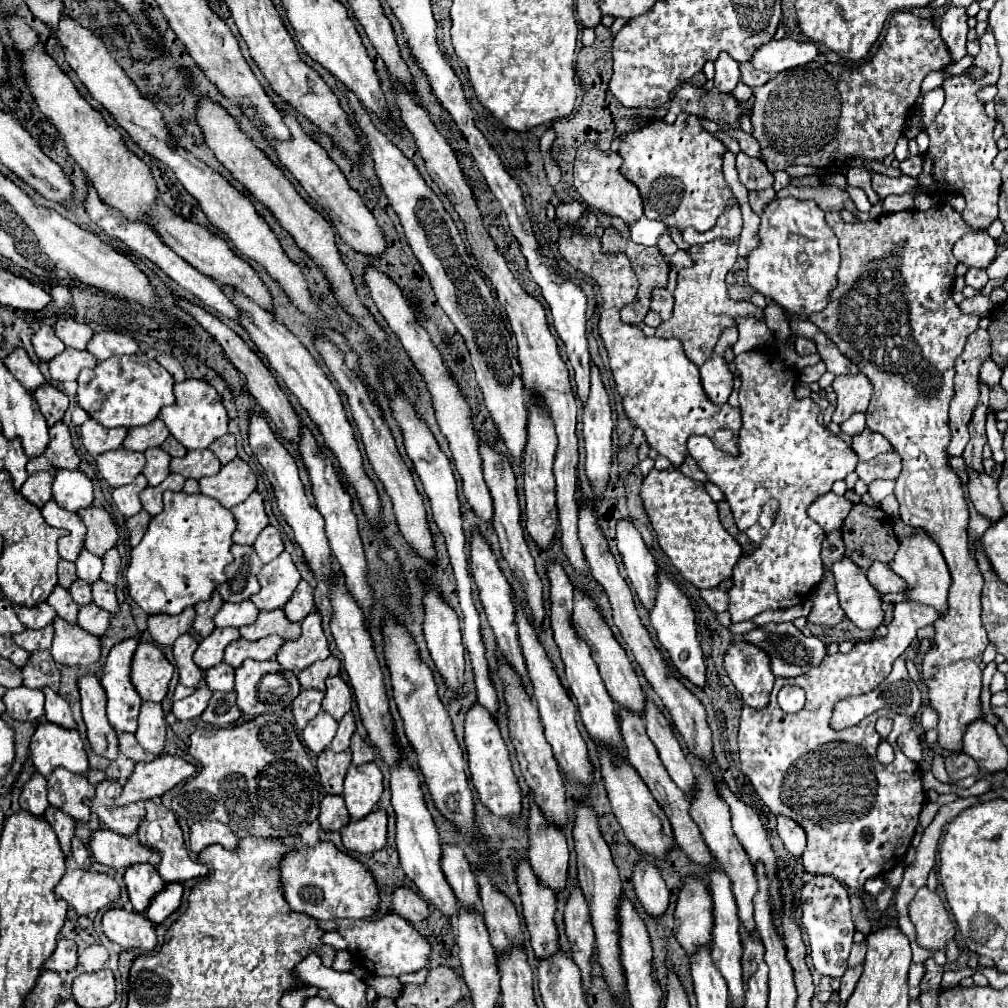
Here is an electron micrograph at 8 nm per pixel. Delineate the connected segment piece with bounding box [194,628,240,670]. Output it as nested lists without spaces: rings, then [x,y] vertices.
[[[214,628],[214,632],[210,636],[206,636],[198,650],[194,652],[194,662],[200,670],[208,670],[214,664],[220,664],[224,660],[224,648],[238,640],[240,632],[238,628]]]

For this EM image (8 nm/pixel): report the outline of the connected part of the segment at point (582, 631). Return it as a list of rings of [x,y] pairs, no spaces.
[[[574,592],[574,628],[578,632],[578,636],[590,646],[592,650],[592,658],[594,662],[598,664],[598,670],[600,670],[600,676],[606,684],[606,690],[610,694],[610,698],[614,700],[616,706],[624,708],[624,710],[630,710],[630,712],[636,712],[644,718],[644,704],[646,704],[646,696],[640,688],[640,682],[638,682],[638,676],[624,652],[624,648],[614,640],[612,636],[612,630],[606,626],[604,618],[598,614],[596,606],[592,604],[592,600],[588,596],[584,596],[582,592]]]

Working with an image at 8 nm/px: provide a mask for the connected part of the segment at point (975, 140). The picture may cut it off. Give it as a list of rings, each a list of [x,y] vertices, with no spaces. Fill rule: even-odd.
[[[986,32],[982,36],[982,40],[980,40],[980,52],[974,58],[974,64],[972,66],[984,70],[986,74],[980,80],[974,80],[968,72],[964,72],[964,74],[946,78],[944,84],[942,84],[942,88],[946,92],[946,102],[944,102],[942,110],[938,112],[936,120],[932,122],[932,126],[926,130],[926,134],[930,136],[930,148],[924,154],[924,170],[918,176],[918,180],[920,180],[922,192],[928,192],[928,194],[936,194],[936,190],[938,192],[962,194],[966,198],[966,208],[964,208],[964,220],[966,220],[966,224],[972,226],[972,228],[988,228],[998,218],[998,204],[996,202],[998,202],[998,194],[1000,194],[1000,172],[992,164],[992,160],[998,154],[996,140],[992,138],[992,130],[994,130],[996,120],[992,120],[992,118],[986,116],[984,104],[978,102],[976,92],[982,86],[986,86],[986,84],[996,84],[998,74],[1000,74],[1000,56],[998,56],[996,40],[994,40],[992,32]]]

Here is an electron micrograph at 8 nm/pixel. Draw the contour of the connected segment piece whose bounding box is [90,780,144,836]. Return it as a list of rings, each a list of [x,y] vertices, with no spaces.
[[[100,782],[96,786],[96,796],[92,798],[90,810],[98,814],[100,822],[104,828],[114,830],[118,834],[134,834],[140,820],[144,820],[144,804],[128,804],[128,806],[118,806],[112,798],[106,796],[106,788],[110,782]]]

